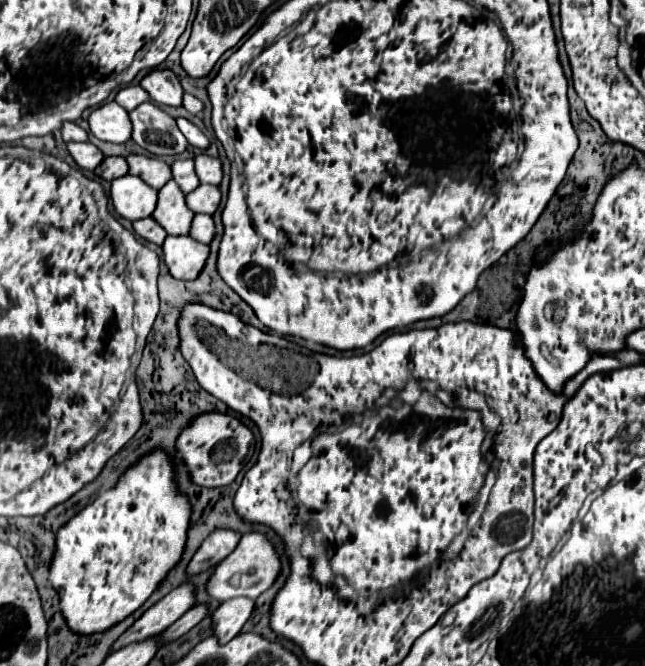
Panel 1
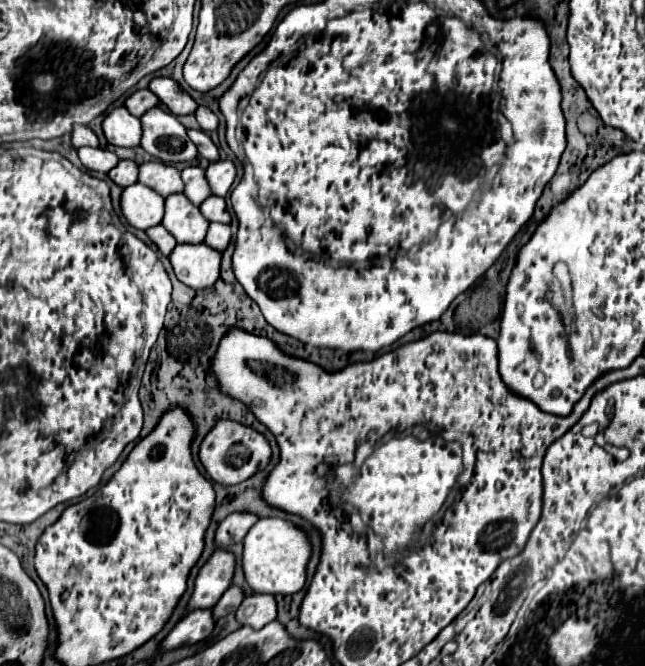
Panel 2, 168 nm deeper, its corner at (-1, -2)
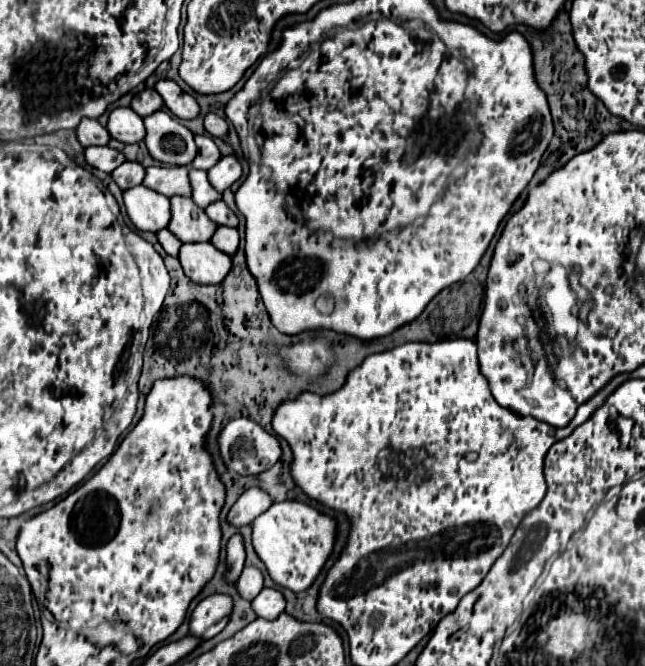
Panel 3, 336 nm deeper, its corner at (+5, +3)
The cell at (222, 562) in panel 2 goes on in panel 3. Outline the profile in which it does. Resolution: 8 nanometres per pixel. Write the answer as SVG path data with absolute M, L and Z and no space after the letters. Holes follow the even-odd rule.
M239 534L231 536L227 542L227 556L225 556L225 582L235 582L243 570L243 562L245 562L245 548L243 548L243 540Z

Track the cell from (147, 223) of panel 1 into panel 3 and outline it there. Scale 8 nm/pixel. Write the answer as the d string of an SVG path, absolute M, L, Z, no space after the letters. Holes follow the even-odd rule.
M163 228L163 230L159 230L159 232L157 232L157 240L159 240L159 244L163 246L163 250L165 250L167 254L177 256L181 242L179 242L179 240L177 240L177 238L167 230L167 228Z

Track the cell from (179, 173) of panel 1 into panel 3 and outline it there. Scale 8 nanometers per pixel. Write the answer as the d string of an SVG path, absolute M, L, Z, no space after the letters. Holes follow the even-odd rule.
M189 168L189 182L191 182L191 188L193 188L191 198L193 198L193 202L199 208L205 208L207 204L211 204L211 202L215 202L215 200L221 198L221 194L209 184L205 170Z

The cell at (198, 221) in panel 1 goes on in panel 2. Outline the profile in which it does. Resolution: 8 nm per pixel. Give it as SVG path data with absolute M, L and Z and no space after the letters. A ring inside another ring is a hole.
M211 223L209 225L209 233L207 233L207 239L205 243L217 251L225 251L227 245L231 241L231 227L229 225L223 225L223 223Z

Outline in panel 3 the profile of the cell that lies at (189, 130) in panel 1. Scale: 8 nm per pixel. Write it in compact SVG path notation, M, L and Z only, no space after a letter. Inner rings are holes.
M195 134L195 144L197 144L197 156L191 162L193 168L201 168L201 170L209 170L213 164L217 164L217 160L221 158L219 148L215 146L211 136L201 136Z

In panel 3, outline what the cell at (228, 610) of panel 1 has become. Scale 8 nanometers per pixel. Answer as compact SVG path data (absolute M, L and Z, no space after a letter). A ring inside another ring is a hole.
M263 588L253 600L251 600L251 608L259 618L265 620L273 620L277 618L277 614L281 614L285 610L285 600L283 594L275 588Z

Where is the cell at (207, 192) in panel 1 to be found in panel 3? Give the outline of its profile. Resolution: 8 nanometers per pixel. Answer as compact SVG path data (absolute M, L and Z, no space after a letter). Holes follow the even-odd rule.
M217 200L205 208L205 214L215 222L215 224L225 224L225 226L237 226L237 216L227 208L223 200Z

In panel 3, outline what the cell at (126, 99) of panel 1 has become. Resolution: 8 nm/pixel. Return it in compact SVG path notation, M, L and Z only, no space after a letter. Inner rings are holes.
M145 88L145 90L141 90L141 92L137 92L137 94L133 96L131 108L133 108L141 118L145 118L145 116L149 116L149 114L153 114L153 112L157 112L157 110L163 108L163 98L161 98L153 88Z

